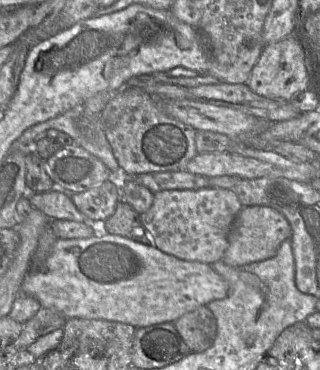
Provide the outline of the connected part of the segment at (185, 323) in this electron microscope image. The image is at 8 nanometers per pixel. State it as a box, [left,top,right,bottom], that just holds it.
[174,305,216,352]

